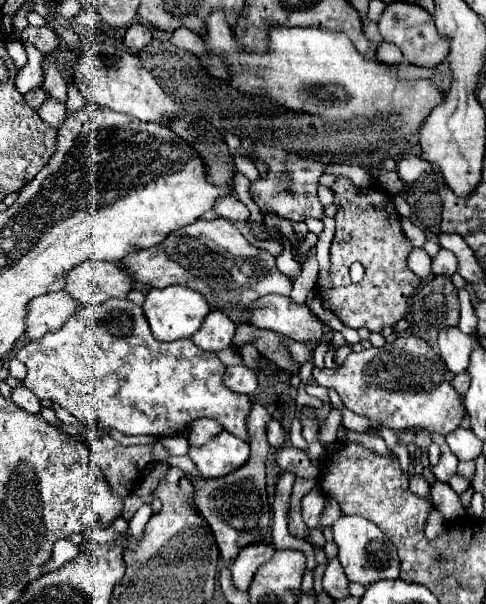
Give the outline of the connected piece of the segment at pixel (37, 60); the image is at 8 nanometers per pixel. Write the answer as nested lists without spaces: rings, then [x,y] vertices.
[[[26,45],[26,49],[28,49],[28,63],[20,69],[16,77],[16,89],[20,93],[26,93],[42,85],[42,55],[32,45]]]

